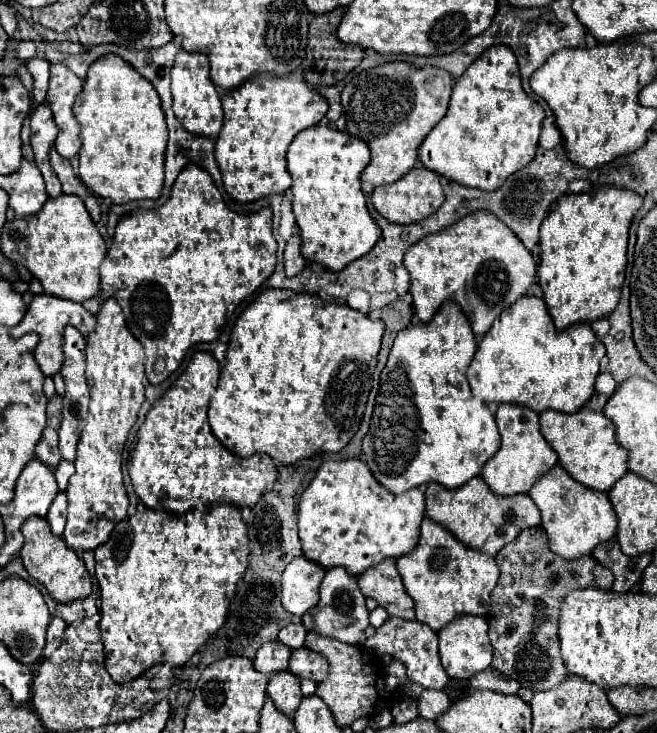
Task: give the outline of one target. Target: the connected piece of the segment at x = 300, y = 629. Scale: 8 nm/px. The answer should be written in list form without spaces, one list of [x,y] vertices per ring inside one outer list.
[[[291,623],[279,633],[279,641],[291,649],[299,649],[299,647],[303,647],[305,635],[307,635],[307,629],[301,623]]]

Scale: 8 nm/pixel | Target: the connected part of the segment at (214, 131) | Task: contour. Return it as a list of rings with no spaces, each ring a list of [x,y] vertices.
[[[181,49],[171,69],[171,93],[173,111],[179,123],[189,131],[205,137],[217,137],[223,125],[223,107],[217,85],[209,77],[209,61],[205,53],[187,53]]]

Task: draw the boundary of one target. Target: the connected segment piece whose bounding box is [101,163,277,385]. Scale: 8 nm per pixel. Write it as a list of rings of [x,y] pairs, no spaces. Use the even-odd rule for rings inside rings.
[[[191,163],[187,165],[187,169],[183,169],[183,173],[179,173],[179,177],[175,179],[175,185],[173,185],[173,191],[171,191],[171,197],[167,199],[167,203],[163,203],[161,207],[157,209],[145,209],[145,211],[137,211],[137,213],[129,213],[125,215],[117,227],[115,227],[115,235],[113,235],[113,243],[101,263],[101,291],[103,291],[103,297],[113,297],[119,301],[123,313],[125,313],[125,319],[127,319],[127,327],[131,329],[131,333],[143,343],[145,347],[145,373],[149,377],[149,381],[153,385],[165,381],[177,367],[179,363],[183,361],[183,355],[185,351],[193,345],[193,343],[201,343],[201,341],[213,341],[217,339],[219,335],[219,329],[221,325],[227,321],[227,317],[237,309],[237,305],[249,297],[263,281],[267,281],[271,277],[271,273],[275,271],[275,263],[277,263],[277,243],[273,239],[273,233],[271,233],[271,219],[273,219],[273,211],[271,207],[263,207],[259,209],[257,213],[251,213],[251,215],[239,215],[235,211],[231,211],[227,207],[227,203],[223,201],[219,189],[215,187],[215,183],[211,181],[211,175],[205,171],[205,169],[199,169],[199,165]]]

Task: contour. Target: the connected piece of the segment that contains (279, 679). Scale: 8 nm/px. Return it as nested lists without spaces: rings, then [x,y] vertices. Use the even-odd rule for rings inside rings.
[[[291,671],[275,673],[275,677],[269,677],[267,695],[273,699],[279,711],[283,711],[287,717],[293,717],[303,699],[301,681]]]

